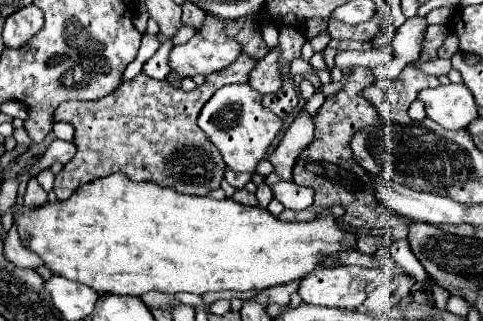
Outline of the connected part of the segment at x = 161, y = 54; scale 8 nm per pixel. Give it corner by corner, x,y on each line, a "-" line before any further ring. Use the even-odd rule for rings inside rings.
159,35
161,39
161,49
143,65
143,73
153,77
153,79
165,79
165,75
169,73
169,51
171,51
171,43
165,39
165,35

